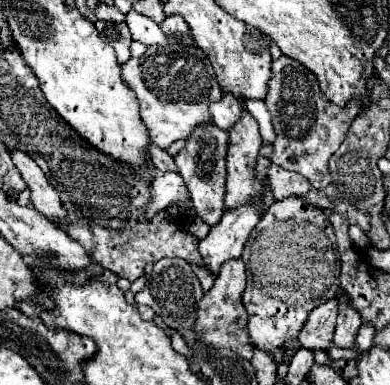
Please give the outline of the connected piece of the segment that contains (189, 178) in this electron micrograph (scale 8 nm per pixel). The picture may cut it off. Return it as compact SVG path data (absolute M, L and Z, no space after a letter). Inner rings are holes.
M206 124L206 126L200 126L194 130L192 138L186 142L186 148L174 158L176 166L180 168L180 174L184 178L184 184L190 192L190 200L192 200L196 214L208 226L214 226L216 222L220 222L220 218L224 214L226 146L228 146L228 134L214 124Z

